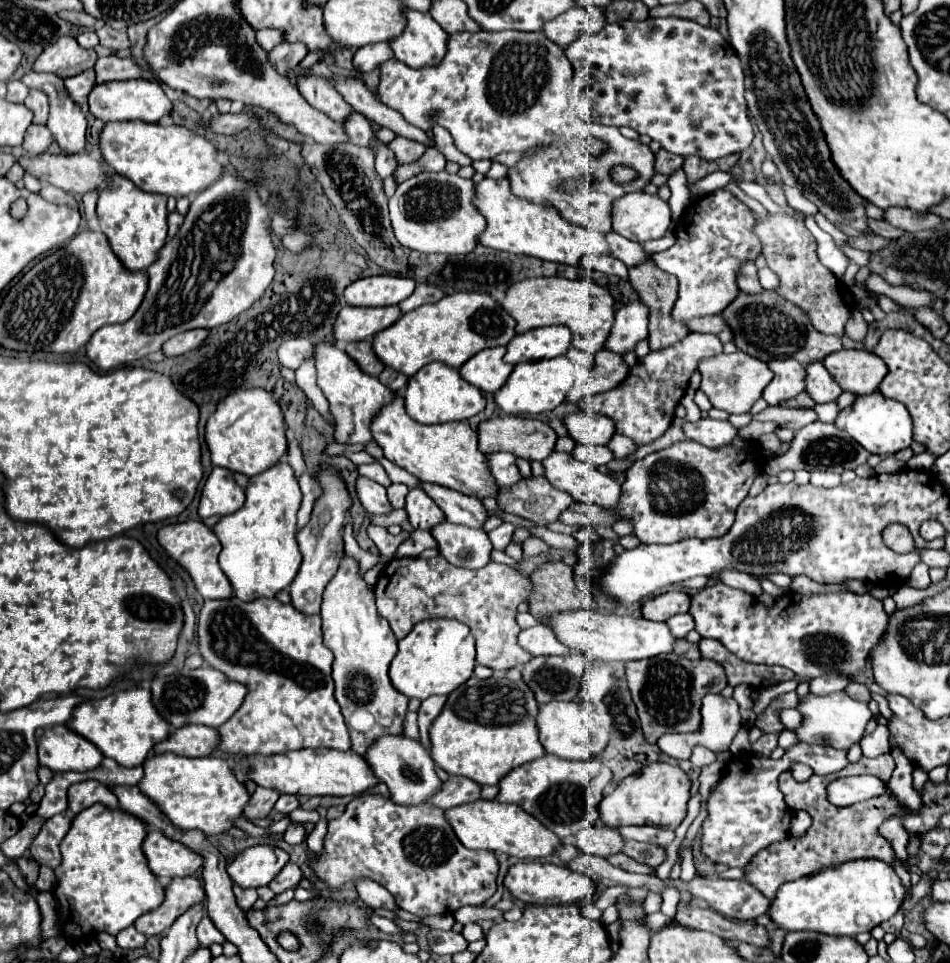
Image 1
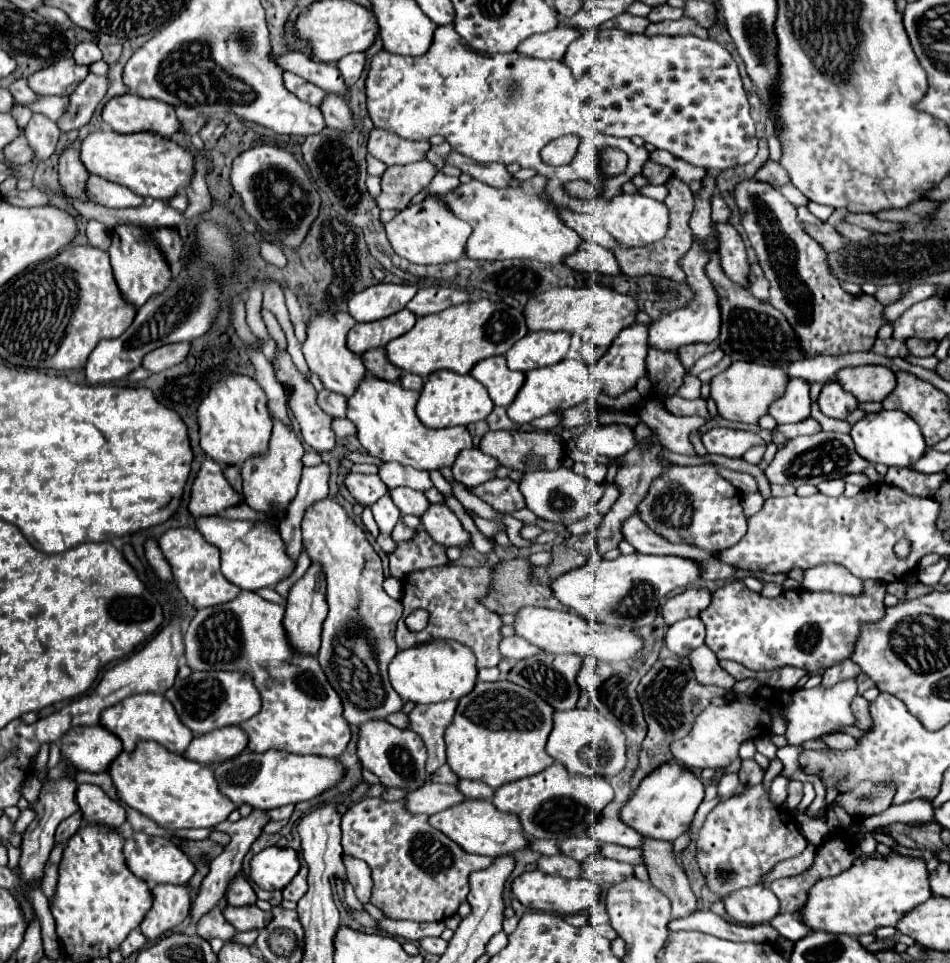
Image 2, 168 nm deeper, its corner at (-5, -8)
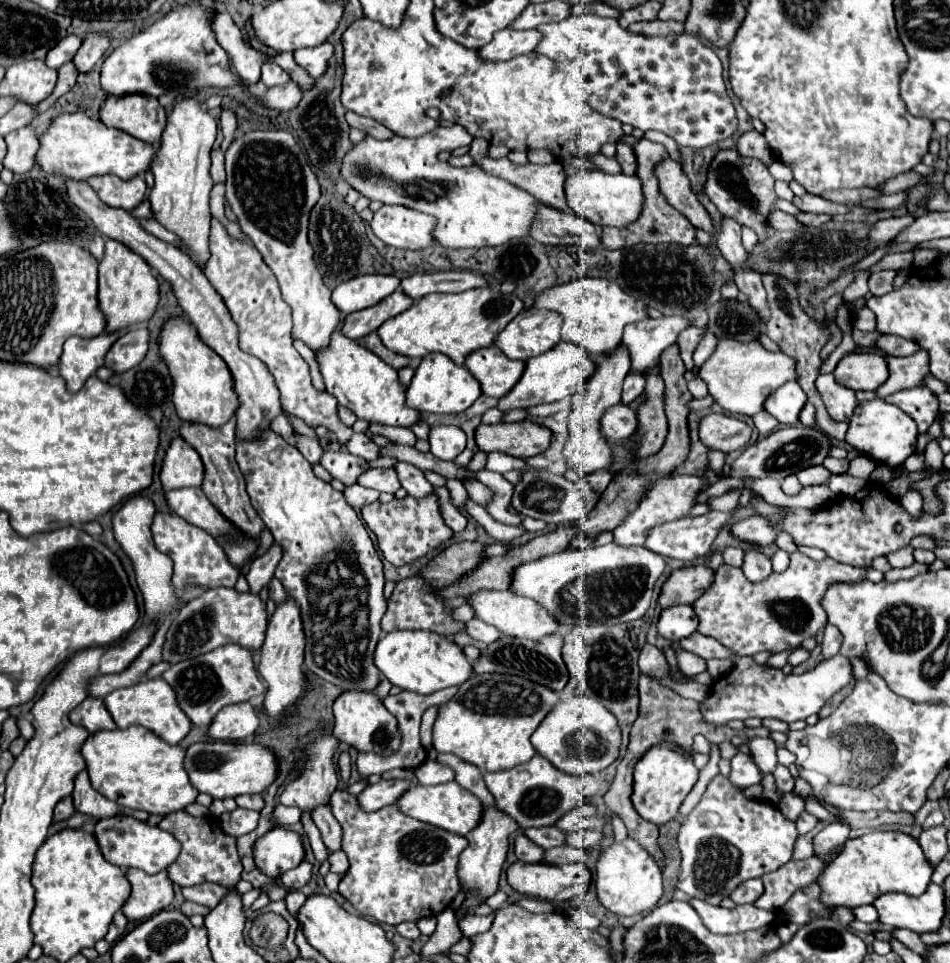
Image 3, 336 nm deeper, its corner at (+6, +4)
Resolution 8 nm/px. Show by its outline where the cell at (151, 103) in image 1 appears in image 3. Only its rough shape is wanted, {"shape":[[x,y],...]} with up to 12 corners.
{"shape":[[145,94],[107,96],[107,126],[157,144],[167,112]]}

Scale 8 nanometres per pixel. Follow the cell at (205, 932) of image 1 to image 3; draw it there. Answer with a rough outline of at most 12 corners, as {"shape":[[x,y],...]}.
{"shape":[[183,902],[181,912],[185,916],[207,916],[209,908],[195,904]]}

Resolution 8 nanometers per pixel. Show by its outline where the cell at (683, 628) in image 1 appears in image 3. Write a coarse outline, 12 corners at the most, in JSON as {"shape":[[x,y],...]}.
{"shape":[[691,606],[665,608],[657,632],[679,642],[697,630]]}

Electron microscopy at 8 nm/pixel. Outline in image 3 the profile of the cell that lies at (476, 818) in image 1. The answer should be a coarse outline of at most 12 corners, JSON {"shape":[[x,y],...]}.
{"shape":[[457,782],[417,784],[399,804],[415,820],[469,834],[483,802]]}

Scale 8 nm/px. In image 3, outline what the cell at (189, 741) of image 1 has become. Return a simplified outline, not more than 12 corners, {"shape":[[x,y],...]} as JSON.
{"shape":[[249,702],[217,712],[207,736],[243,740],[259,726]]}

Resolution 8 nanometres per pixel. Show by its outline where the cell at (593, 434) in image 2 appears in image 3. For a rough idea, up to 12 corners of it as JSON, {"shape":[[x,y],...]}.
{"shape":[[625,404],[605,410],[603,438],[609,442],[637,430],[635,410]]}

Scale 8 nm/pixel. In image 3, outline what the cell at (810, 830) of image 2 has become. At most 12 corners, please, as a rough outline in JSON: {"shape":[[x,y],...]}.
{"shape":[[803,812],[797,818],[799,834],[807,834],[819,820]]}

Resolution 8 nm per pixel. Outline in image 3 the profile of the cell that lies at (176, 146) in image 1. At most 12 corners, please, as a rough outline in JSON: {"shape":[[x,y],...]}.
{"shape":[[83,112],[41,134],[45,172],[63,178],[151,170],[159,150]]}

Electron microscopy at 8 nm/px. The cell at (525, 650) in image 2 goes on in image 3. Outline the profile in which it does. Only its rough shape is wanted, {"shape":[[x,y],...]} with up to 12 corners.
{"shape":[[479,618],[467,622],[467,634],[479,642],[493,644],[501,632]]}

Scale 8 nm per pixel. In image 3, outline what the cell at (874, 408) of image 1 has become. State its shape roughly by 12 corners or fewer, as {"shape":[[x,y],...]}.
{"shape":[[885,400],[857,404],[845,440],[893,468],[915,452],[917,424]]}

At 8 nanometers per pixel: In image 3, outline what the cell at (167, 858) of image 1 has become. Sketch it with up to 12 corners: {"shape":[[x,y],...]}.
{"shape":[[127,816],[99,820],[105,860],[147,874],[179,856],[169,832]]}

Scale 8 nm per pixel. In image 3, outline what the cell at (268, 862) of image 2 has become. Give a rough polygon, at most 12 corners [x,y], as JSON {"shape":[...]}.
{"shape":[[275,826],[253,844],[257,868],[277,878],[303,860],[301,836]]}

